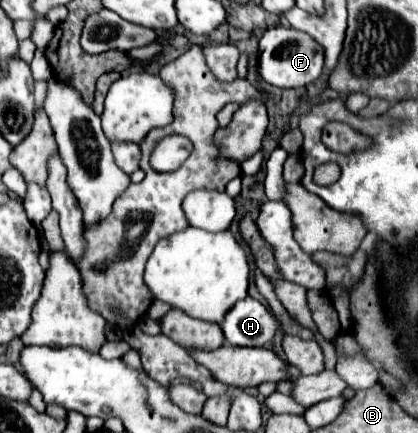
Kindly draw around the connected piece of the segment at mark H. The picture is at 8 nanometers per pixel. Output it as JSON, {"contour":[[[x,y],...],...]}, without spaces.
{"contour":[[[246,297],[228,311],[220,327],[230,345],[266,347],[282,329],[282,323],[258,299]]]}

